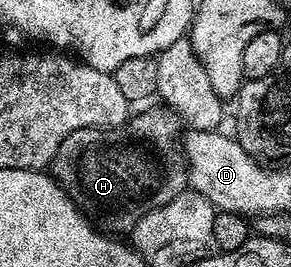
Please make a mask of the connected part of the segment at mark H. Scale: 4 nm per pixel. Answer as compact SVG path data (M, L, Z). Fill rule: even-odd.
M148 108L131 117L123 128L83 128L74 130L58 146L50 165L50 174L73 200L105 233L128 234L150 210L166 206L189 187L188 162L182 151L182 121L171 108Z

